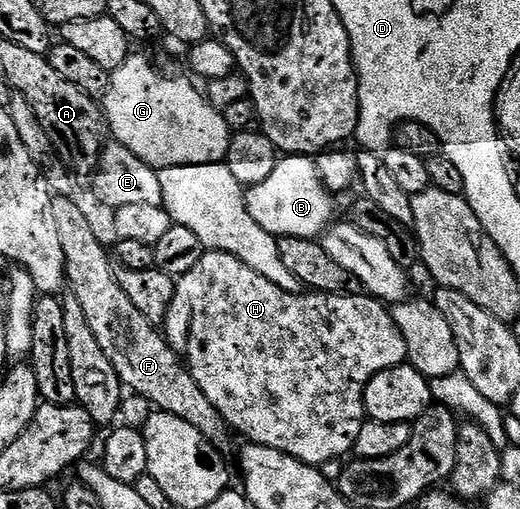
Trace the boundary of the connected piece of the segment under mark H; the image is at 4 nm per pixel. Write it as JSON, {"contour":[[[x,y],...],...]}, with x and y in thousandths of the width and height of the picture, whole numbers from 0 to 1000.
{"contour":[[[398,491],[385,505],[385,513],[377,513],[373,527],[369,527],[362,536],[348,540],[338,558],[340,566],[335,587],[327,595],[317,627],[315,656],[327,680],[337,686],[350,686],[350,680],[354,680],[358,674],[358,697],[354,690],[354,705],[362,715],[362,727],[367,741],[371,741],[371,745],[377,749],[377,756],[385,756],[385,764],[400,780],[400,788],[408,788],[412,802],[423,809],[429,823],[435,825],[437,833],[440,833],[440,837],[448,841],[452,849],[467,847],[469,853],[477,855],[473,859],[479,864],[485,864],[492,870],[504,870],[512,878],[535,878],[542,886],[556,886],[562,898],[569,898],[571,902],[581,904],[581,908],[598,914],[621,914],[619,910],[631,908],[633,902],[650,902],[656,898],[656,894],[665,892],[671,896],[675,888],[679,888],[685,859],[692,859],[692,843],[696,841],[700,825],[706,821],[704,758],[708,756],[708,749],[717,737],[731,733],[738,725],[746,725],[748,721],[769,721],[783,711],[781,672],[769,654],[769,646],[762,639],[752,605],[744,601],[744,597],[737,595],[733,587],[721,587],[719,582],[710,576],[694,576],[696,580],[669,580],[671,576],[629,576],[613,570],[598,570],[594,576],[571,580],[569,576],[548,574],[546,568],[538,568],[538,560],[531,560],[523,552],[515,552],[512,544],[502,542],[492,530],[479,527],[469,513],[458,511],[454,503],[446,503],[435,493]]]}

